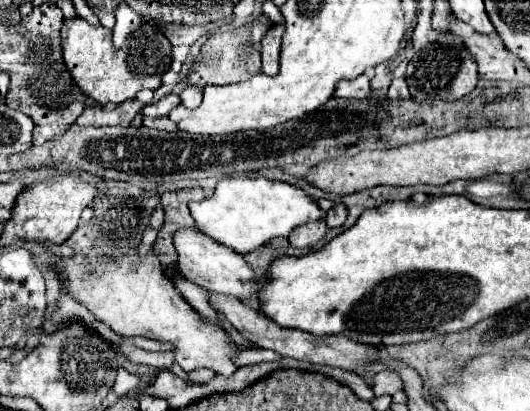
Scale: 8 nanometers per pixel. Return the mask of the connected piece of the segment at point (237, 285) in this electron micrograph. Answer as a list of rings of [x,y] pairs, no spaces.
[[[177,229],[177,235],[173,237],[177,255],[179,255],[179,271],[193,283],[197,283],[199,287],[207,289],[207,291],[217,291],[217,293],[225,293],[237,299],[245,299],[253,293],[255,287],[255,275],[251,271],[251,267],[243,261],[241,255],[233,253],[231,249],[225,249],[225,245],[213,241],[211,237],[199,233],[197,229]]]

